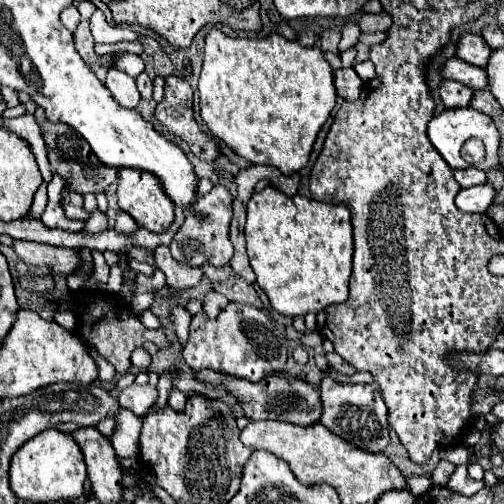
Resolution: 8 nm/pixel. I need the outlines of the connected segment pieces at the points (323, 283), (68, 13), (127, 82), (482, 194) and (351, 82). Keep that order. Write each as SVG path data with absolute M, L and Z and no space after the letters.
M266 186L248 200L246 242L256 284L280 314L304 316L348 298L354 246L350 210L344 206L320 204L300 194L286 196L274 186Z
M76 6L66 8L66 10L60 14L60 18L62 18L62 24L64 24L70 32L74 32L74 30L76 30L76 26L78 26L78 22L80 22L80 14L78 14Z
M110 68L108 76L104 80L106 88L112 92L112 96L124 106L124 108L136 108L136 104L140 102L140 92L136 88L136 82L132 76L128 76L122 70Z
M480 184L480 186L472 186L472 188L464 188L456 194L456 206L462 212L486 212L486 208L494 202L494 188L488 184Z
M338 68L338 70L334 70L334 88L340 98L356 102L360 98L362 80L354 72L354 68Z

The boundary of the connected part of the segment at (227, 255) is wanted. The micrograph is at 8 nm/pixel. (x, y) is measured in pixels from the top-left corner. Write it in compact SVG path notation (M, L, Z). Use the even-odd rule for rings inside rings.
M214 186L214 190L200 196L196 202L198 204L194 206L194 210L186 210L186 220L174 234L170 252L176 262L188 264L188 266L204 266L204 264L226 266L234 252L232 242L228 238L228 228L232 218L232 196L228 188Z

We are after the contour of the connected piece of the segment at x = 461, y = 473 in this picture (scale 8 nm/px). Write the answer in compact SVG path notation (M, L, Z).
M460 465L454 468L454 472L448 476L448 488L456 494L464 494L464 496L474 496L478 490L484 488L484 482L472 480L468 476L468 466Z

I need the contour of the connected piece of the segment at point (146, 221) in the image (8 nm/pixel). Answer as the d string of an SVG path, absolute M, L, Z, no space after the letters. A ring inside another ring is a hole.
M120 170L118 206L150 232L164 232L174 222L172 202L156 186L156 178L144 170Z

